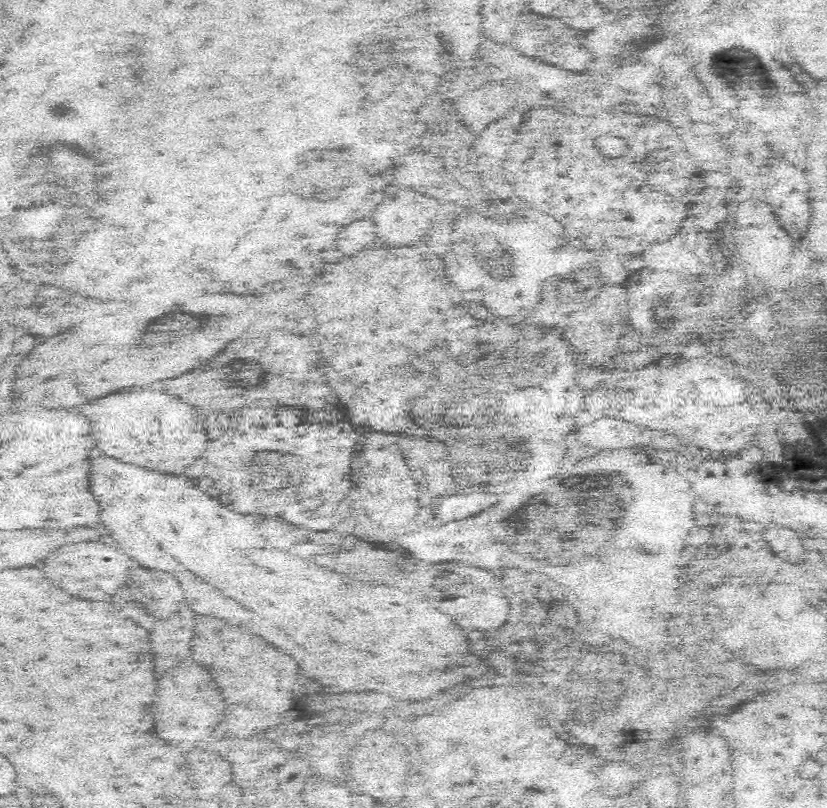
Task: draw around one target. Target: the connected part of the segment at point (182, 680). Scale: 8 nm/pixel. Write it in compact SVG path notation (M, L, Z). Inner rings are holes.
M182 664L170 674L164 674L158 680L152 708L156 734L174 746L195 746L207 742L222 718L222 702L216 684L212 678L208 678L208 673L200 670L196 664Z

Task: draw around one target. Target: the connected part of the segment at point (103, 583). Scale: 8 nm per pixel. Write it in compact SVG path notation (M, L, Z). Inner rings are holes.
M98 543L64 546L60 550L52 550L52 554L48 554L46 560L42 560L38 570L50 582L54 582L62 592L68 592L72 596L80 596L84 600L98 602L98 600L104 600L108 594L120 590L120 586L122 586L124 578L128 576L128 570L132 566L132 560L122 556L122 552L118 554L112 548L115 547Z

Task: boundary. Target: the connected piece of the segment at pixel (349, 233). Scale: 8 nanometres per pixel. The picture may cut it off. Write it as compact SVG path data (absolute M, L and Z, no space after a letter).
M373 217L349 222L340 234L340 240L336 242L336 248L342 254L354 254L358 250L367 250L382 246L377 234L377 226Z

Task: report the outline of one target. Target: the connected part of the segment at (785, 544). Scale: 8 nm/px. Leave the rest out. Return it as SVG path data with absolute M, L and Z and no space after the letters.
M768 526L765 528L768 546L787 562L798 563L808 558L807 538L790 530L787 526Z

